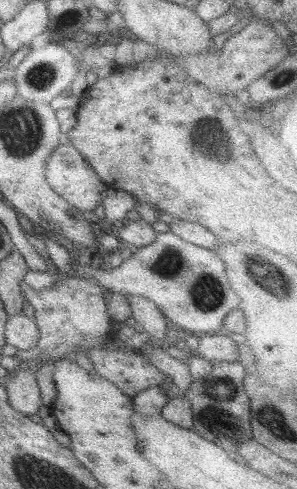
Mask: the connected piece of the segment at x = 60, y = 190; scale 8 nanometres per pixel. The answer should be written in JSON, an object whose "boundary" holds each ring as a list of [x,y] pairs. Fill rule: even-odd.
{"boundary":[[[62,140],[59,147],[49,154],[47,166],[45,166],[45,179],[49,187],[62,197],[67,203],[70,203],[78,210],[84,211],[87,215],[102,201],[103,193],[108,188],[107,184],[101,181],[101,178],[95,174],[95,170],[89,167],[85,158],[77,153],[75,146],[65,145],[67,140]]]}

